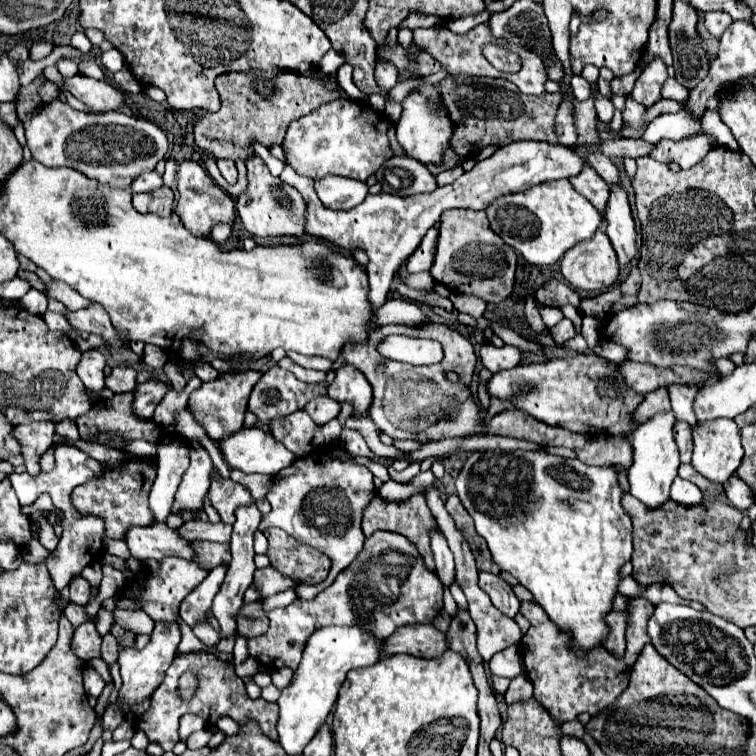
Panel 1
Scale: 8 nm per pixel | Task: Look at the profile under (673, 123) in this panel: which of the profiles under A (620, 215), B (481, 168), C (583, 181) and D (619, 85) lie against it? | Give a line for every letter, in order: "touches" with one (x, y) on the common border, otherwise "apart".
A: apart
B: apart
C: apart
D: apart

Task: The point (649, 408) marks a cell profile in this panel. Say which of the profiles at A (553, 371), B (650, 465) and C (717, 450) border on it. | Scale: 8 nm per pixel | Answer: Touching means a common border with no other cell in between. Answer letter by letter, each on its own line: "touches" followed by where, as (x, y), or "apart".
A: touches (634, 411)
B: touches (651, 416)
C: apart

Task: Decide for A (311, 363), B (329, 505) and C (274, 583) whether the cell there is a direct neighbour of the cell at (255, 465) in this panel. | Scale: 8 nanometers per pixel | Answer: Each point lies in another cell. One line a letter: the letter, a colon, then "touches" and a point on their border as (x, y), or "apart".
A: apart
B: touches (284, 467)
C: apart

